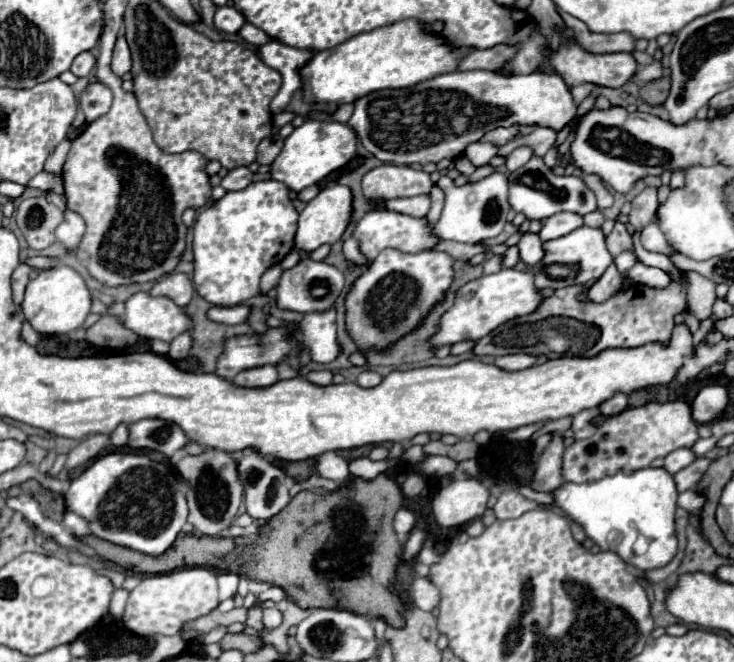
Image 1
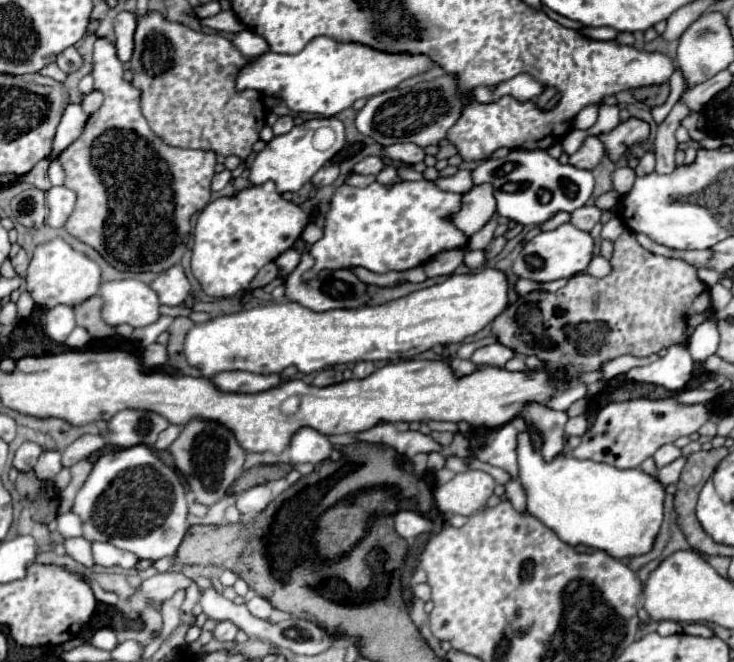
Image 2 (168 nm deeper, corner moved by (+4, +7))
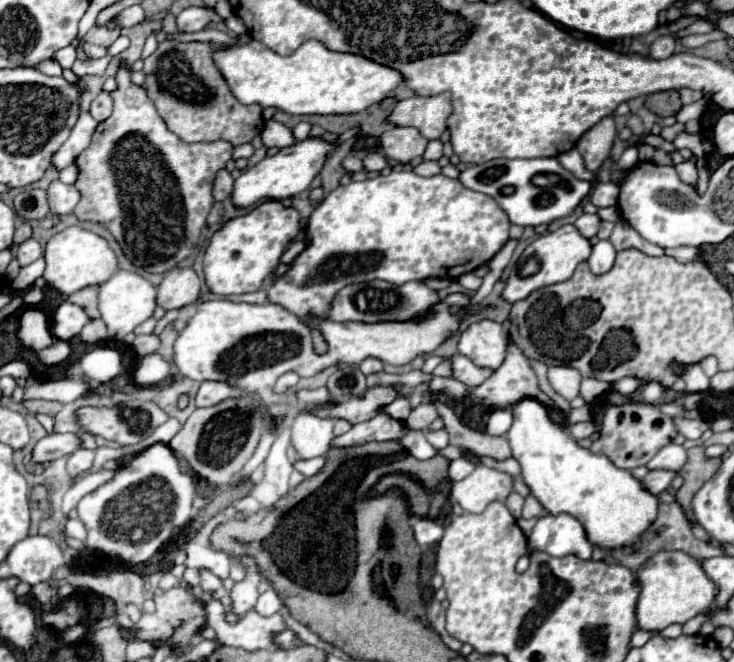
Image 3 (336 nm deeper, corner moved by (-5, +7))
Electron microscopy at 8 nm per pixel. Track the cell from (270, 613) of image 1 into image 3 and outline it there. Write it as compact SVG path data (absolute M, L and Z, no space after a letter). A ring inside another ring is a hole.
M269 588L269 590L265 590L265 592L259 596L259 600L257 600L257 604L255 604L255 610L257 610L259 614L269 616L269 614L279 612L281 606L283 606L281 596L275 592L275 588Z

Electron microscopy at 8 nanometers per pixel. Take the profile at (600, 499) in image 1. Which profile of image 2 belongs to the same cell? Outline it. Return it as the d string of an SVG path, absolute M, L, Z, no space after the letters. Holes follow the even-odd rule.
M522 432L518 436L518 468L520 482L528 498L528 512L532 512L542 524L552 528L560 540L572 546L584 544L590 548L606 550L614 558L642 556L652 550L664 520L664 496L666 496L666 486L656 476L650 476L640 468L618 470L614 466L594 460L576 460L570 458L568 454L556 456L552 462L544 462L540 452L532 448L528 432Z

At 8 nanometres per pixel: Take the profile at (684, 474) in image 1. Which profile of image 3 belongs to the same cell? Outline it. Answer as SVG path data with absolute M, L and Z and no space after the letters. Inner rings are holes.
M651 470L643 480L641 480L641 484L643 484L643 488L647 490L647 492L651 492L651 494L661 494L663 490L667 490L669 488L669 484L671 484L671 480L675 478L675 472L671 472L671 470Z

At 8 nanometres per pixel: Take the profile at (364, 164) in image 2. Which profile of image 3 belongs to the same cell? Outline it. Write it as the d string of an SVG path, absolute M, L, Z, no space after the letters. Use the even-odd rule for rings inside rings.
M369 154L363 162L365 162L365 170L369 172L379 172L387 166L387 160L381 154Z

